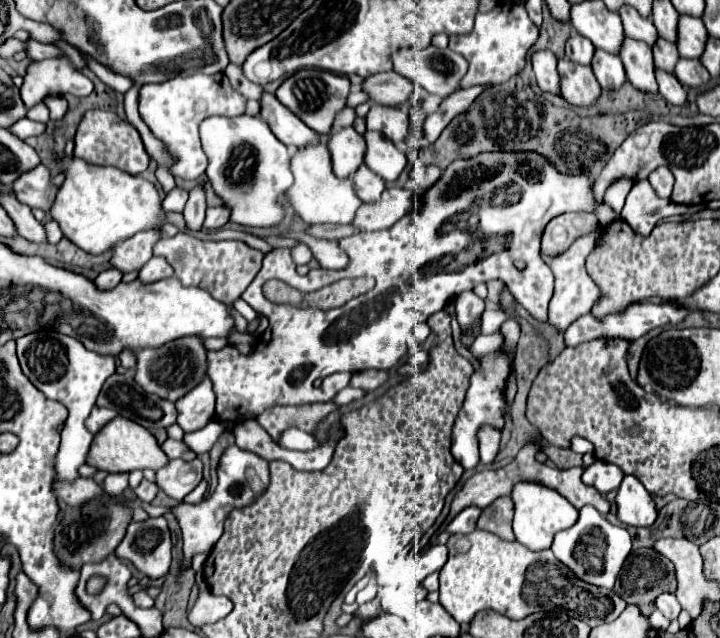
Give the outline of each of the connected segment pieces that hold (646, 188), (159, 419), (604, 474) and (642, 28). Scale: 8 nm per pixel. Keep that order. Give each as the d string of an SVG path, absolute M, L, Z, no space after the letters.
M647 179L635 181L633 189L627 195L627 201L621 209L621 217L641 235L649 235L651 229L661 221L661 217L669 217L671 213L691 215L701 211L703 207L695 205L677 205L669 199L657 197Z
M115 373L109 377L95 405L113 409L119 415L143 425L145 429L169 427L177 419L175 403L165 401L157 395L143 393L143 389L133 381L131 373Z
M596 460L592 465L584 469L581 478L586 485L594 487L605 495L605 493L609 493L609 491L613 491L613 489L617 489L621 485L623 471L613 463Z
M621 7L619 15L621 15L623 31L627 37L641 39L647 45L653 45L653 41L657 39L657 29L647 17L641 17L633 7Z

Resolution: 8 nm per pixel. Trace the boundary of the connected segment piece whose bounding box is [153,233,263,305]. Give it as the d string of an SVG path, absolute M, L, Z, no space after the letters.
M177 233L175 237L161 237L161 241L157 241L157 245L153 247L153 253L167 259L167 263L175 271L175 277L183 285L201 287L209 291L211 297L227 305L239 299L241 293L249 287L249 283L261 269L263 259L261 251L249 247L243 241L201 241L185 233Z

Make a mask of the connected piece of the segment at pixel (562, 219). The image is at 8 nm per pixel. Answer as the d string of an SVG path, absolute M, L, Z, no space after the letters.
M561 213L551 219L541 237L541 253L561 253L579 235L589 233L597 227L597 219L591 213Z

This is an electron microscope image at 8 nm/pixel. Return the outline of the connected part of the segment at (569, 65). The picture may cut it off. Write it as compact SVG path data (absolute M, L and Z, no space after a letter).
M559 59L557 71L561 79L561 95L571 105L593 105L597 101L601 87L597 85L597 79L593 77L593 71L587 65L579 65L569 59Z

